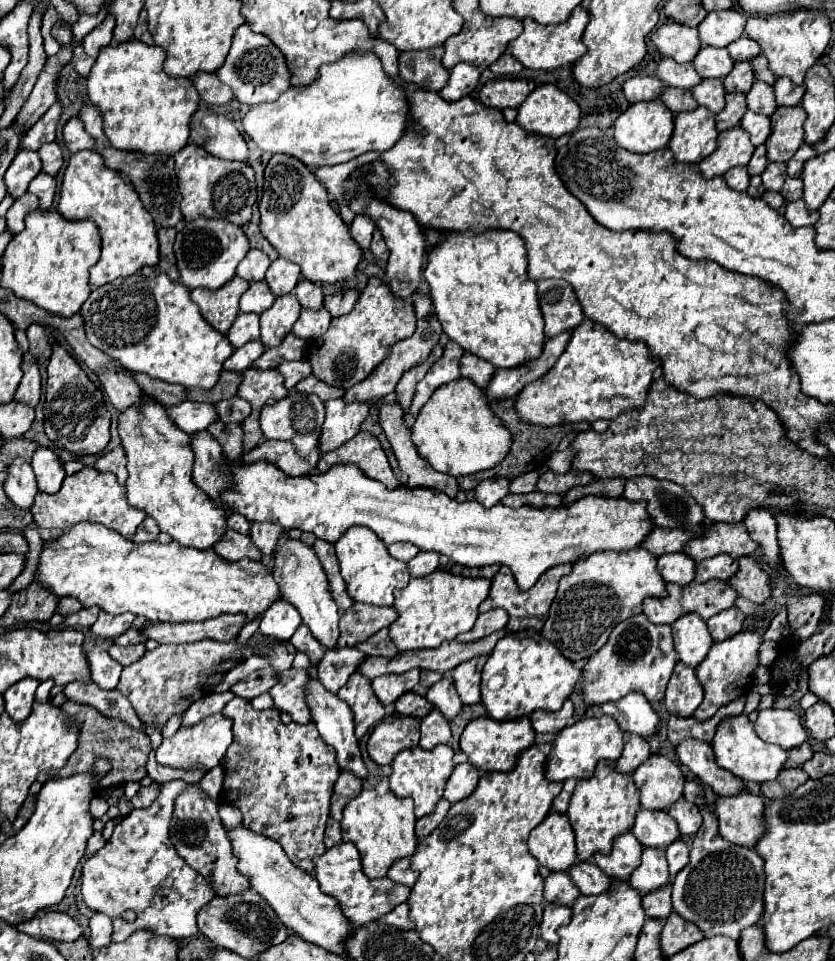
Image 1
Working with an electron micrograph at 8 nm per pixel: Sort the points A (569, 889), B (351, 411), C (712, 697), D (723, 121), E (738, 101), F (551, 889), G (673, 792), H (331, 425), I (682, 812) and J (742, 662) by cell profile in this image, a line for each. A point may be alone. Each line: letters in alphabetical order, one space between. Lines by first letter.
A F
B H
C J
D E
G
I

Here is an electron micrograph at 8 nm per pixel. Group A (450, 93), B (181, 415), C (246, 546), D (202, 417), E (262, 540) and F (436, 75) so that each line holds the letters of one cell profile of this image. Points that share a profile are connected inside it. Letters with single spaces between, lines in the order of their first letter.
A
B D
C
E
F

